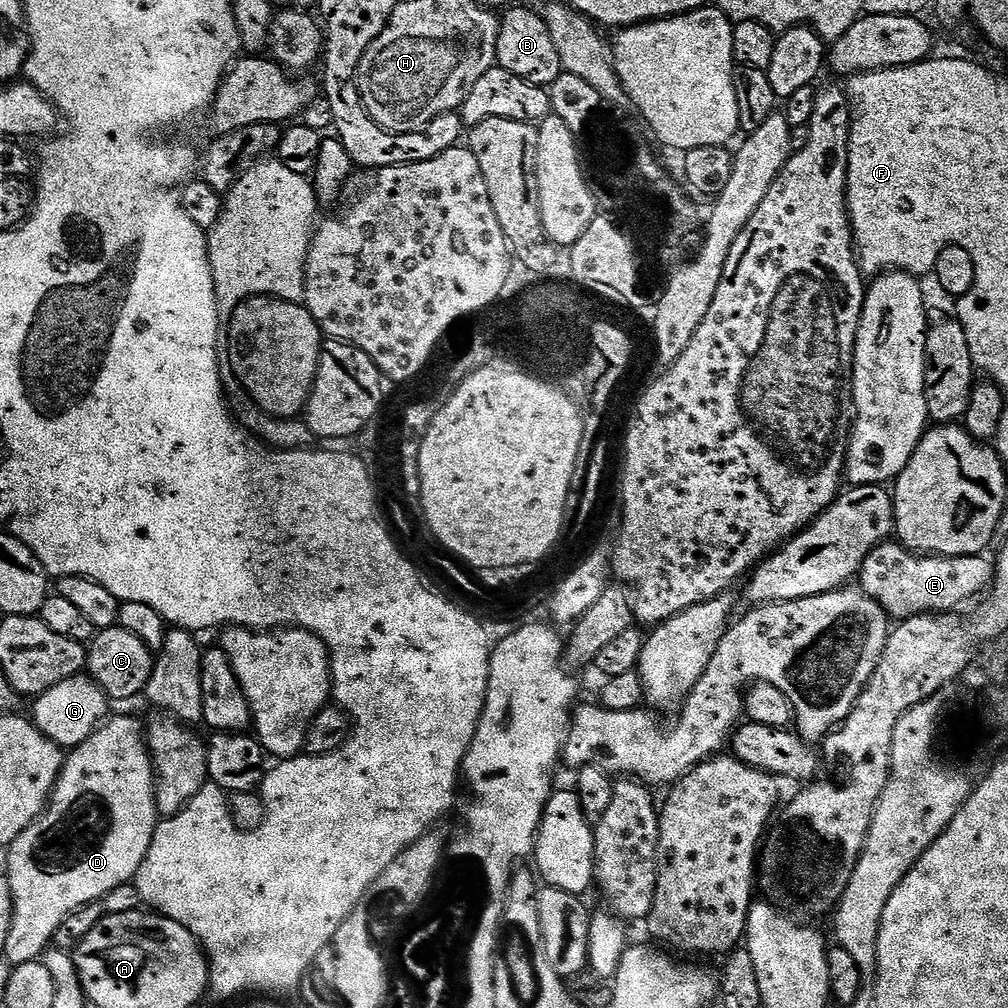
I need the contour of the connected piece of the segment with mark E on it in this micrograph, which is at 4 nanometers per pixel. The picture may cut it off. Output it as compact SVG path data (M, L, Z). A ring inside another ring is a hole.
M883 542L864 560L858 573L859 587L870 598L881 604L893 621L908 620L911 616L923 617L925 613L942 613L944 611L955 614L968 613L977 605L980 599L991 589L995 580L995 563L985 555L934 556L931 554L917 554L904 547L899 542Z

